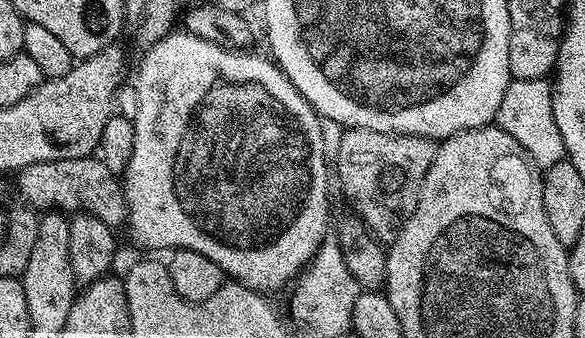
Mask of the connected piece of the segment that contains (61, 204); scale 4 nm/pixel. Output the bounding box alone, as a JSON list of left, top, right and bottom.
[17,155,127,230]

